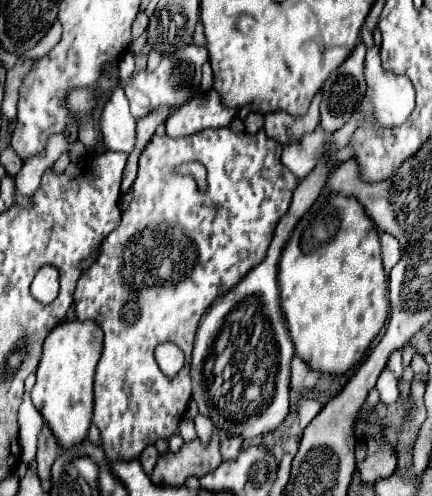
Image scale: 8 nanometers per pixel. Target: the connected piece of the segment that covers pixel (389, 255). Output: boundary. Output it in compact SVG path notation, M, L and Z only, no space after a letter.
M381 234L381 254L383 254L383 266L389 272L399 262L399 244L395 236Z

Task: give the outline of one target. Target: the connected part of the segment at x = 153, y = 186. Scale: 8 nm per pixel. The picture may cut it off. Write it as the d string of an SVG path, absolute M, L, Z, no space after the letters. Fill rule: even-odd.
M219 128L219 130L203 130L185 138L169 138L169 136L153 136L153 140L147 144L147 148L141 154L139 160L139 176L133 184L135 190L135 198L129 206L127 212L123 212L121 224L113 230L105 238L103 246L101 246L101 254L97 258L97 262L93 262L89 266L87 272L81 274L77 288L73 294L73 305L75 306L75 314L79 320L93 320L103 328L105 340L103 340L103 354L101 360L97 364L97 372L95 372L95 412L93 412L93 424L101 430L101 440L103 440L103 450L107 454L109 460L133 460L137 458L145 446L155 444L157 440L169 440L173 434L179 432L179 422L187 410L187 402L191 398L191 376L189 376L189 356L193 350L193 340L195 340L195 332L197 332L197 324L201 320L201 316L205 314L205 310L213 304L215 298L223 296L225 292L229 292L229 288L235 288L239 284L239 280L257 264L261 264L261 260L265 258L265 252L271 244L273 232L277 222L281 220L281 216L287 212L289 204L291 204L291 196L293 190L297 188L299 180L281 164L281 150L283 146L279 146L275 140L269 140L265 130L259 130L255 134L247 134L247 132L233 132L231 128ZM181 162L203 162L203 166L207 168L207 190L201 192L197 188L197 182L193 180L193 176L181 176L175 174L175 168ZM161 342L175 342L183 352L185 352L185 366L183 370L175 376L175 378L167 378L157 362L153 362L153 350L157 344Z

